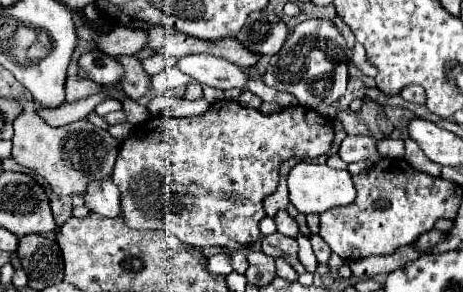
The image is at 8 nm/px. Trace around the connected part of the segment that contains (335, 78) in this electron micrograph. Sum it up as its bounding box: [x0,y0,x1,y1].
[263,19,349,107]

